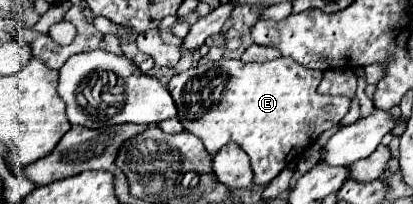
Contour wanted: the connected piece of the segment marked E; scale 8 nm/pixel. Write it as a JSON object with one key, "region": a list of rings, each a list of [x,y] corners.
{"region":[[[277,58],[265,64],[241,62],[241,60],[217,60],[205,62],[197,68],[189,68],[175,74],[169,82],[169,92],[177,104],[179,120],[183,128],[199,136],[211,156],[227,142],[237,142],[251,158],[253,182],[267,186],[285,166],[289,166],[299,154],[303,154],[315,140],[329,128],[337,126],[350,108],[350,100],[343,96],[329,96],[317,92],[323,80],[321,70],[309,70],[291,58]]]}

